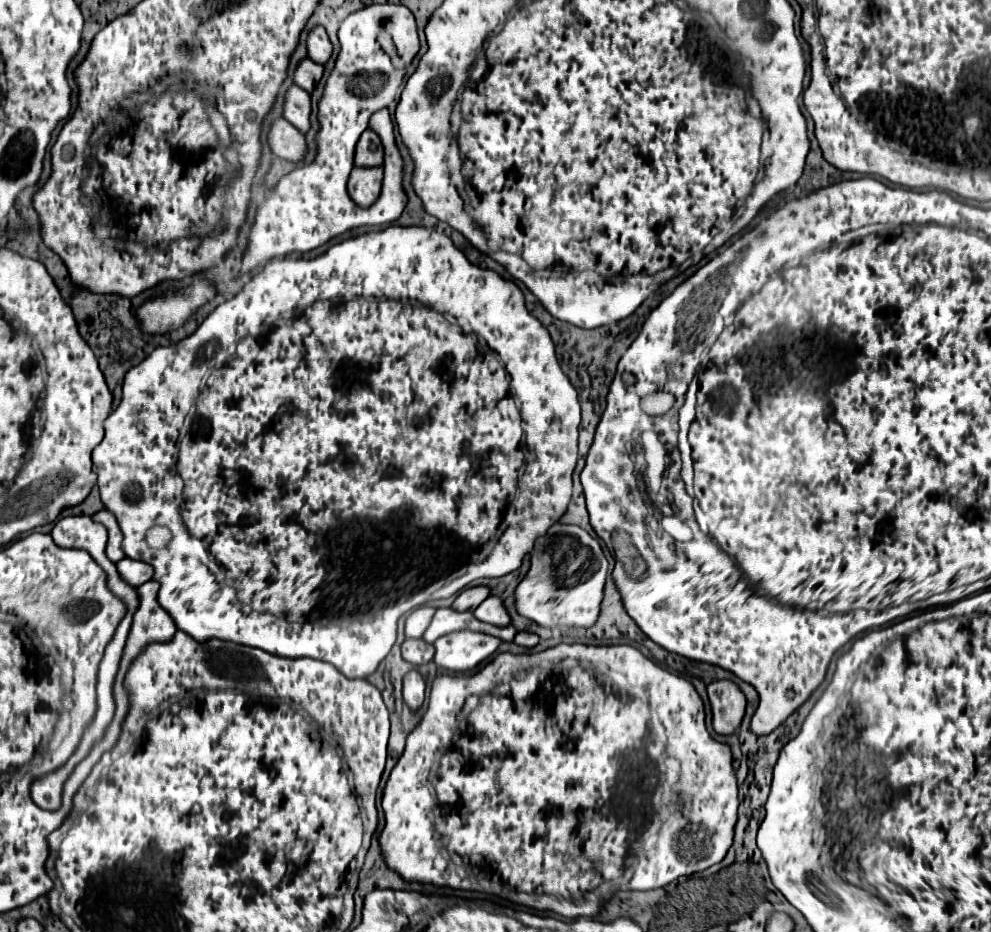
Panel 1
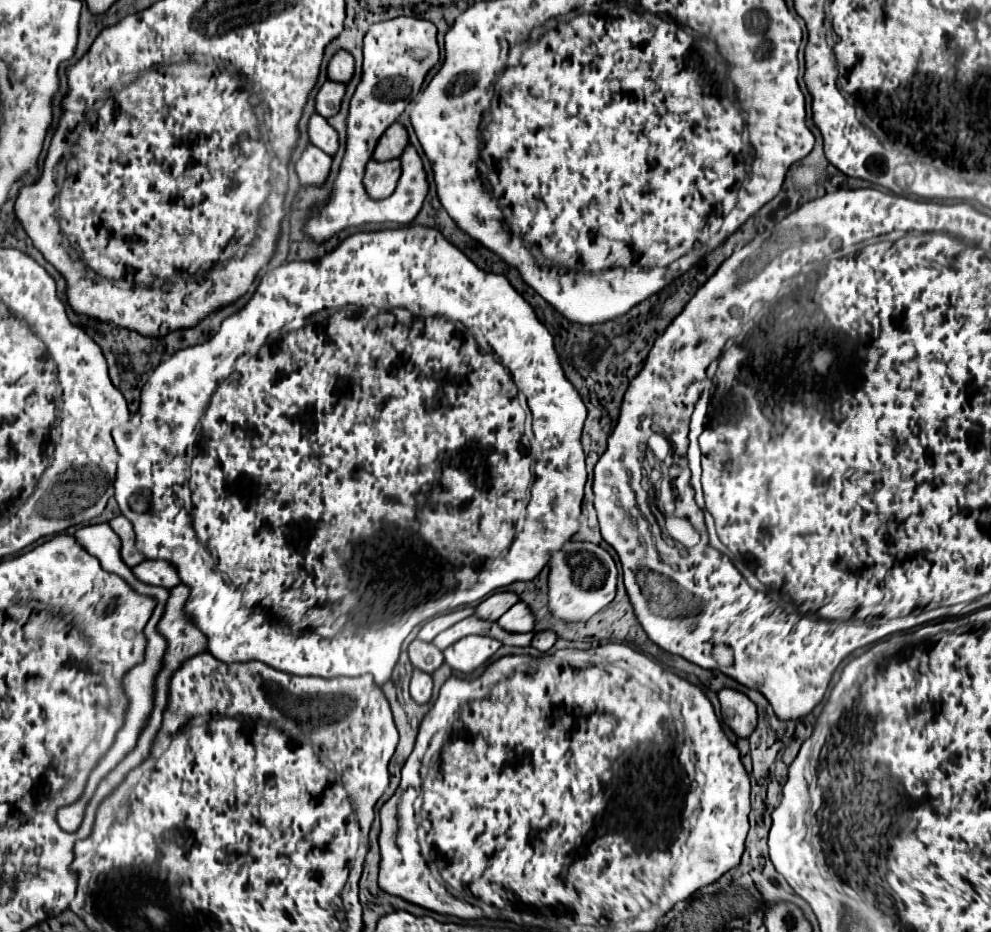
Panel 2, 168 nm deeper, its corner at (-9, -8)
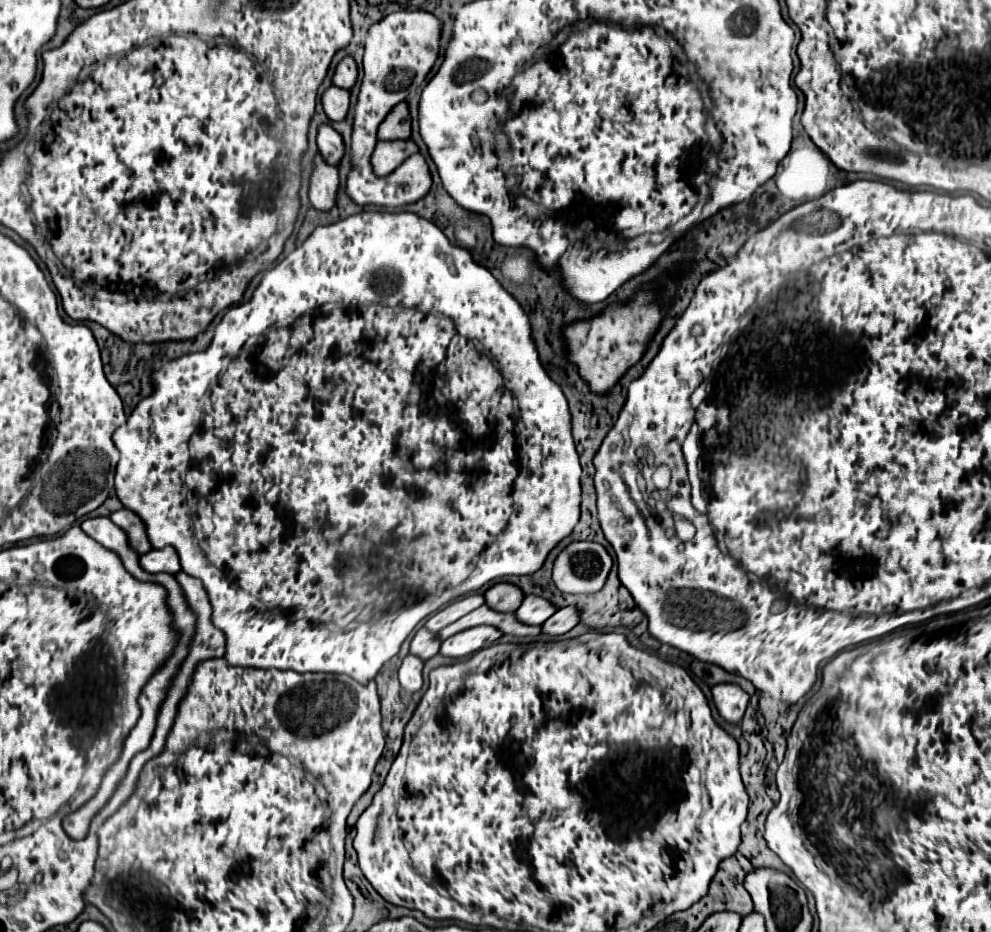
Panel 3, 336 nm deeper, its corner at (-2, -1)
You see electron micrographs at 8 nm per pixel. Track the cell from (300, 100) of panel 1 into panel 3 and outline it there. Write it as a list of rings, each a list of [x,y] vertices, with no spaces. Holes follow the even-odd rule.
[[[320,124],[318,126],[318,136],[316,136],[316,142],[318,142],[318,150],[320,154],[324,156],[324,160],[332,166],[336,166],[344,154],[344,142],[342,142],[342,136],[330,126],[330,124]]]

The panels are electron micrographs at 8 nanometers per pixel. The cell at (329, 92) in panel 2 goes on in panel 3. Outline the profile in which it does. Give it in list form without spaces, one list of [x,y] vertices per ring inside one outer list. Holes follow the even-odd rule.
[[[330,86],[322,94],[322,106],[330,120],[344,120],[350,106],[350,92],[338,86]]]

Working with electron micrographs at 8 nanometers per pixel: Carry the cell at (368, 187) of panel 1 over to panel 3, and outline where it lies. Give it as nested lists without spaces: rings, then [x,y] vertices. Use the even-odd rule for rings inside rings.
[[[394,140],[378,142],[372,152],[372,170],[378,178],[394,172],[410,154],[416,154],[418,146],[412,140]]]

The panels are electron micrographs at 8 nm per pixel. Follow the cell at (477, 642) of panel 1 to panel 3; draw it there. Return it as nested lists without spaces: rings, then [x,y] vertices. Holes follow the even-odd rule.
[[[478,626],[478,628],[468,628],[464,632],[458,632],[450,638],[446,638],[440,646],[440,654],[442,656],[450,656],[450,658],[464,658],[470,656],[486,646],[490,646],[492,642],[496,642],[502,636],[502,632],[494,626]]]

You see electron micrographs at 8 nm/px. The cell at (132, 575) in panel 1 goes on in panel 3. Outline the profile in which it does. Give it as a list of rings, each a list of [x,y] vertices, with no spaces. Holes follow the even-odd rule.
[[[162,548],[162,550],[150,550],[140,556],[140,566],[142,570],[150,574],[166,572],[166,574],[178,574],[180,572],[180,562],[176,556],[174,548]]]

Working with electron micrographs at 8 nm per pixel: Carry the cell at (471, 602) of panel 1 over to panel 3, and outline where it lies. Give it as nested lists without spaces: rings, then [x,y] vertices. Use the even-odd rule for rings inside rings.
[[[500,582],[500,584],[494,584],[492,588],[488,588],[484,592],[484,598],[486,598],[486,604],[496,612],[514,612],[520,606],[524,594],[518,586]]]

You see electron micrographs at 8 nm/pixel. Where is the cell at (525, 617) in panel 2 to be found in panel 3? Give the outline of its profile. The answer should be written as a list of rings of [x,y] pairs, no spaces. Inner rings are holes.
[[[526,596],[520,604],[520,608],[514,612],[514,616],[524,624],[536,624],[540,626],[550,618],[550,614],[556,612],[556,606],[550,606],[550,602],[544,602],[540,596]]]

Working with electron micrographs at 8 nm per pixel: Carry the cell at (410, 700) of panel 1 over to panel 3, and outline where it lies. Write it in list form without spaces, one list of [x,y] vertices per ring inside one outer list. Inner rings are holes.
[[[408,654],[398,670],[400,684],[406,692],[418,692],[422,688],[422,666],[424,662],[418,656]]]

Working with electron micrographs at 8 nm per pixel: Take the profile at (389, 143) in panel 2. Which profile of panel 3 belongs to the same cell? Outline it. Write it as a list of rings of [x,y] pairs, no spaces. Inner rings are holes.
[[[400,102],[392,108],[386,120],[378,128],[378,140],[408,140],[410,138],[410,114],[408,104]]]

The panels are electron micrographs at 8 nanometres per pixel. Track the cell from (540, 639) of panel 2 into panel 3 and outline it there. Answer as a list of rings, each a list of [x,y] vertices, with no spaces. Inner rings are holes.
[[[560,608],[556,610],[544,624],[542,624],[542,634],[548,636],[560,636],[572,630],[578,624],[578,610],[574,608]]]

